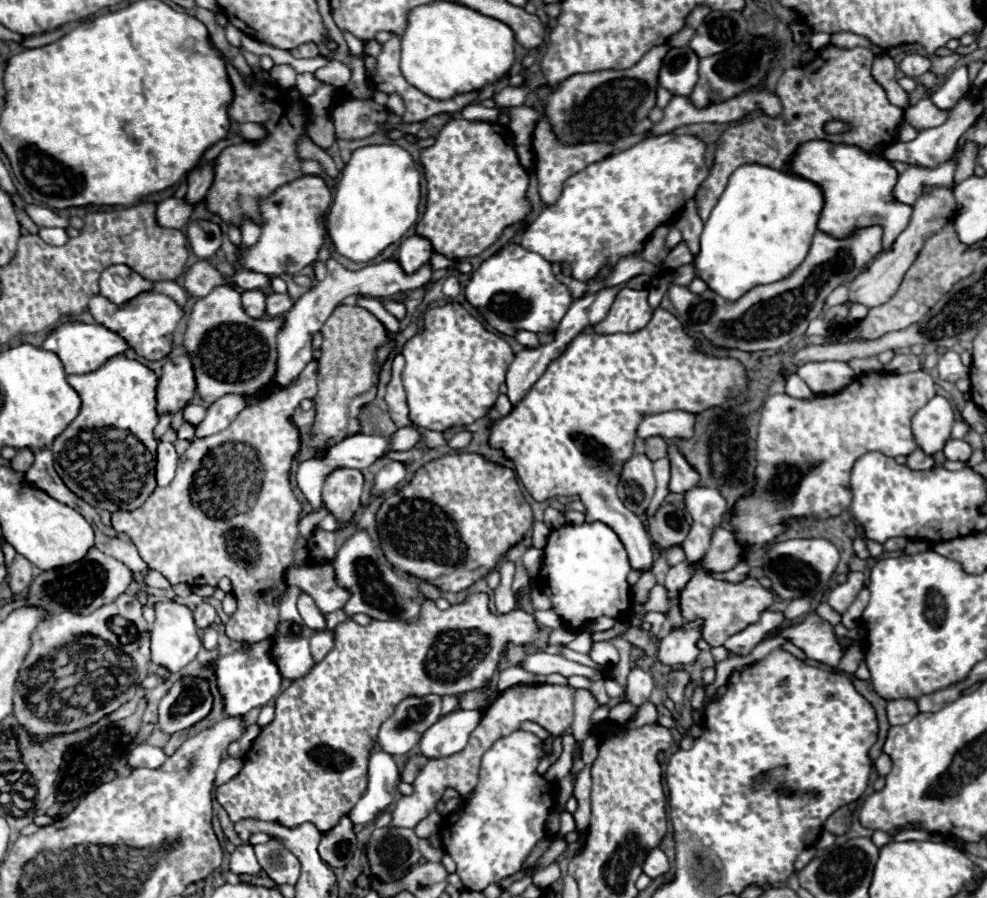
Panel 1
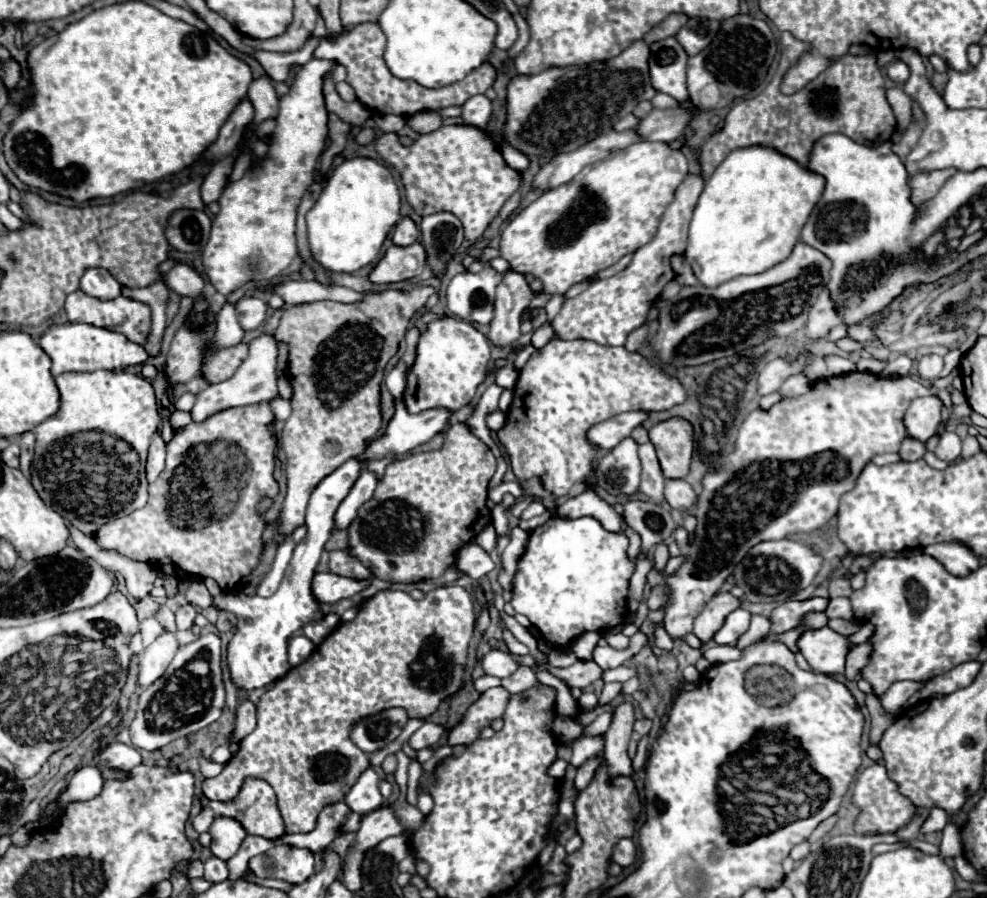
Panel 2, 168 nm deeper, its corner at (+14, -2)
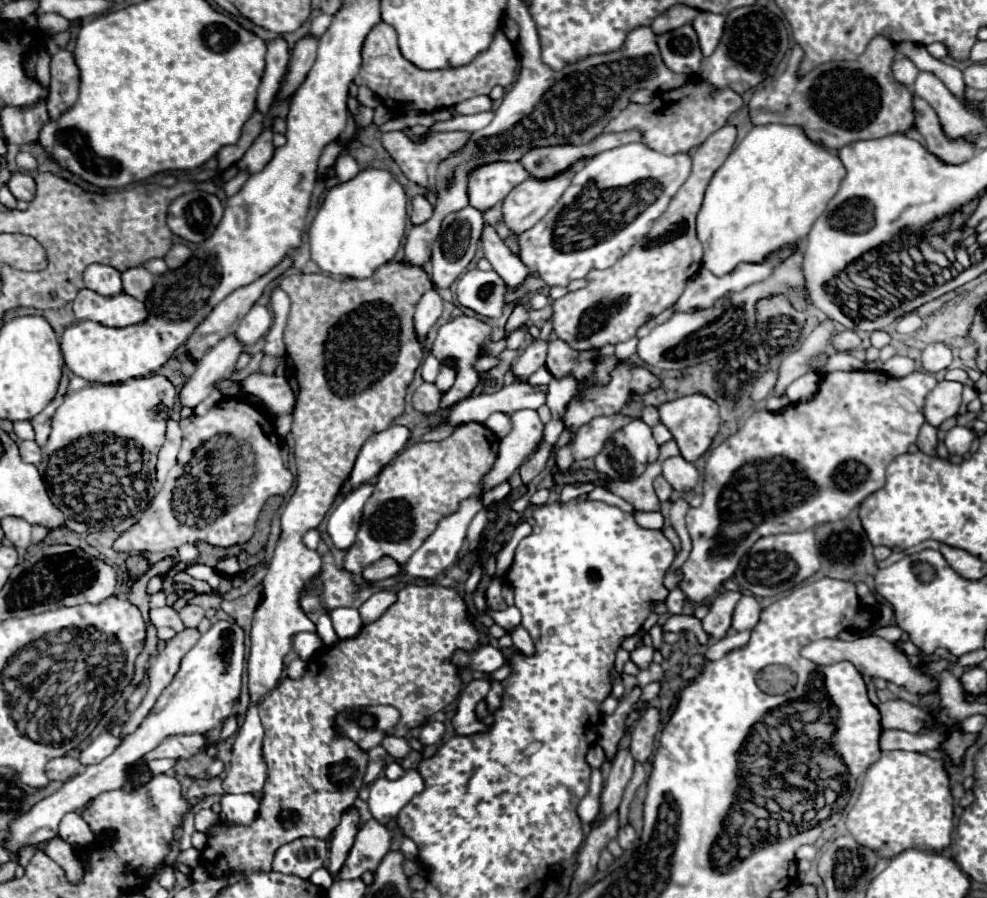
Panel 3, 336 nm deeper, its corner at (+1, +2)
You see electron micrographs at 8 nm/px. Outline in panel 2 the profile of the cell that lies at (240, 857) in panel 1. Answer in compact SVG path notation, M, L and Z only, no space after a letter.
M216 818L208 832L212 836L212 854L224 862L228 862L238 852L242 840L246 838L246 830L232 818Z

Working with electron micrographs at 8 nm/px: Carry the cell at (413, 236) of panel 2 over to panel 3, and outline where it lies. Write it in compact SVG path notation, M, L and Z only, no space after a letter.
M417 194L411 204L413 204L413 208L411 208L411 222L413 222L413 224L423 224L423 222L427 222L427 220L431 218L433 206L431 206L431 202L427 200L427 196Z

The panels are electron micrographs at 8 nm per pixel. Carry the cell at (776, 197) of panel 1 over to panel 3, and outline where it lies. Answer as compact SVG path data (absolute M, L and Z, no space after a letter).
M753 126L705 190L697 214L697 238L705 250L703 266L715 276L725 276L741 262L761 262L783 246L803 242L843 178L845 166L839 156L811 142L799 126Z

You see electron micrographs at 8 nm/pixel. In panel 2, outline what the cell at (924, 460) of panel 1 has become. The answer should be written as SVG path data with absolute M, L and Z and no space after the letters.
M906 438L904 442L902 442L902 446L900 446L900 458L904 460L904 462L916 462L916 460L920 460L922 456L924 456L924 452L926 452L926 446L922 444L922 442L918 442L918 440L914 440L914 438Z

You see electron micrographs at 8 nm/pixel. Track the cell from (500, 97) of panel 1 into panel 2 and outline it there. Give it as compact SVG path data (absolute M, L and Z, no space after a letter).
M480 94L480 96L470 98L462 108L464 108L462 110L464 124L476 126L476 128L484 128L488 118L490 118L490 112L492 112L492 102L484 94Z

